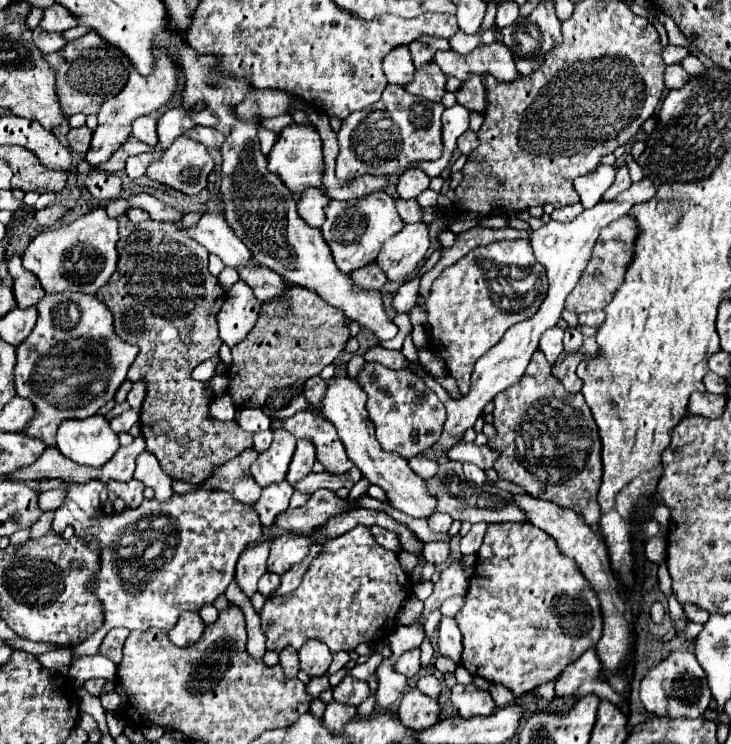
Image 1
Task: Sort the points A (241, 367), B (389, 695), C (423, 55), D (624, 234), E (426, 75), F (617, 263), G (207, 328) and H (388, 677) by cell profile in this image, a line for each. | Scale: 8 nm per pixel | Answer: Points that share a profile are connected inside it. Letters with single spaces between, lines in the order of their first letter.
A
B H
C
D F
E
G

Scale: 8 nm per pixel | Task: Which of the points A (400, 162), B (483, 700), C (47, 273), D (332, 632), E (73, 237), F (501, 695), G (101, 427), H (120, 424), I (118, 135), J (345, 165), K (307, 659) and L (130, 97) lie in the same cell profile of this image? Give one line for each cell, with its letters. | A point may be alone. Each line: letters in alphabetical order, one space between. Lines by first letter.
A J
B
C E
D
F
G
H
I L
K

